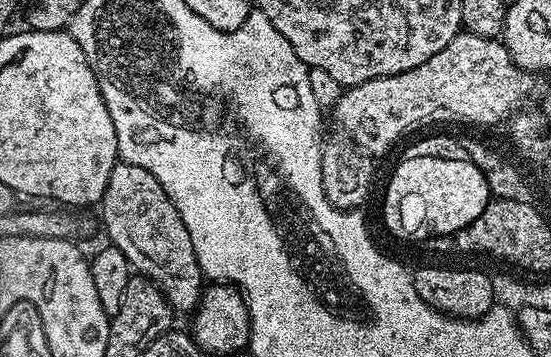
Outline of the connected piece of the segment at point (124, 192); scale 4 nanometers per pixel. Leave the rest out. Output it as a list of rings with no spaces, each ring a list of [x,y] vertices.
[[[119,161],[110,174],[100,210],[110,238],[107,240],[128,257],[131,268],[155,283],[175,312],[193,312],[203,295],[204,276],[194,256],[188,228],[160,181],[140,165]]]

